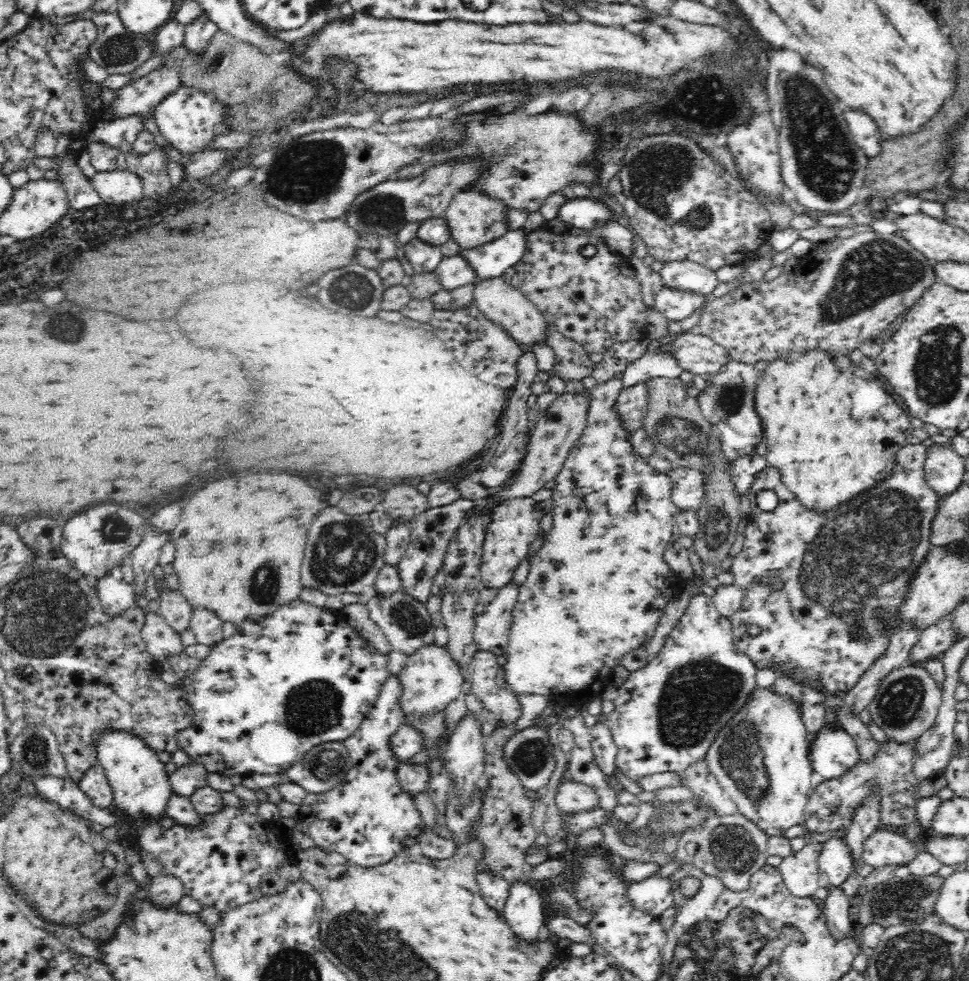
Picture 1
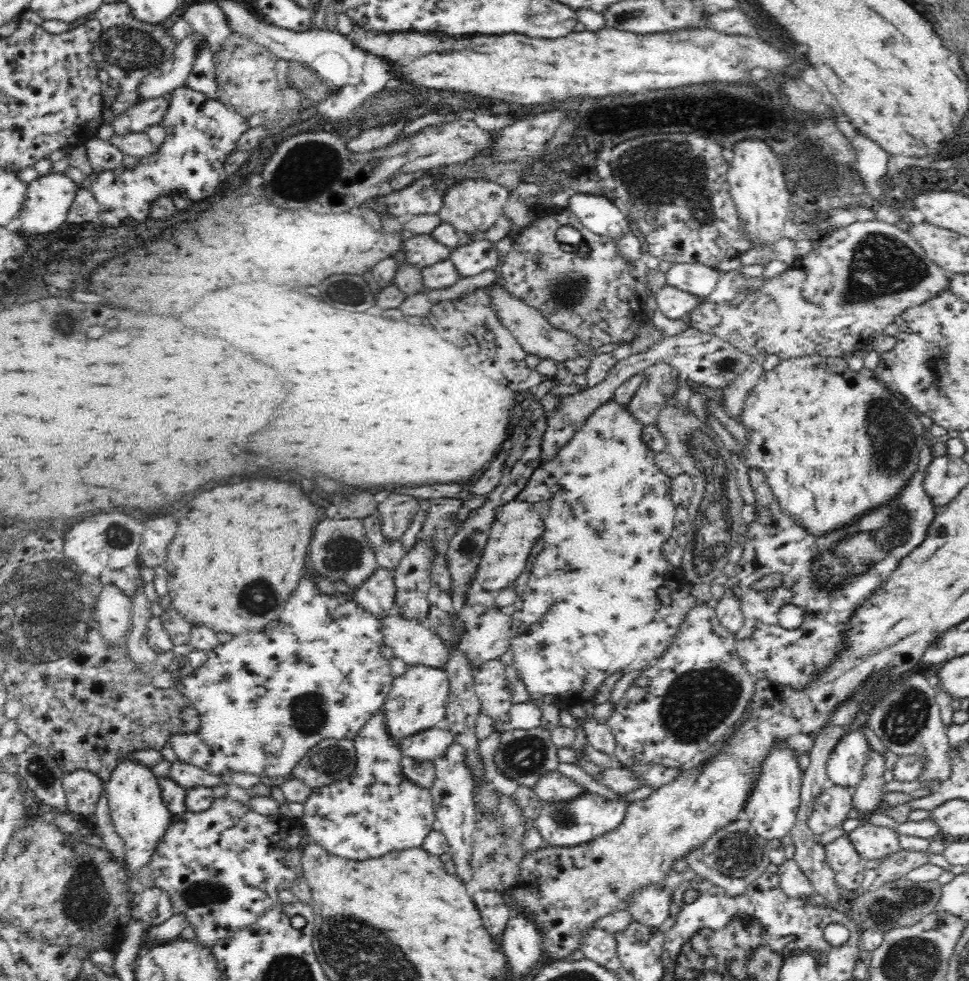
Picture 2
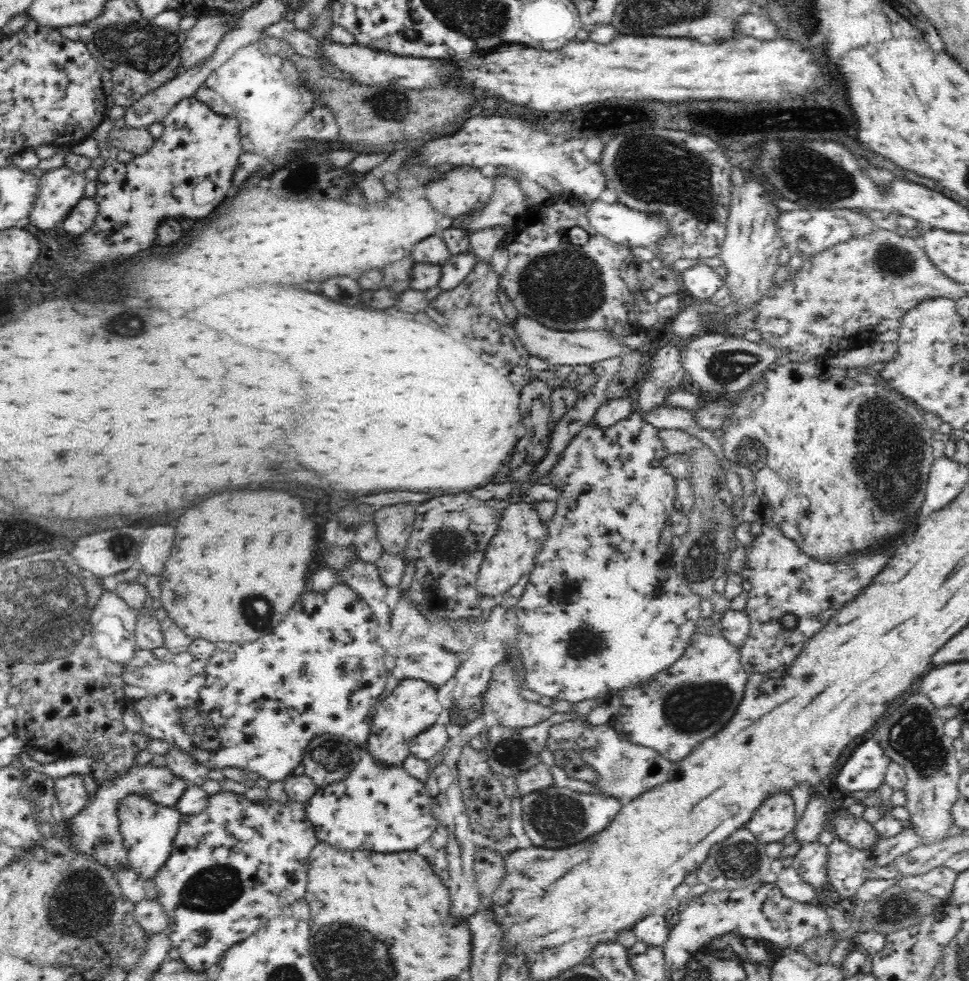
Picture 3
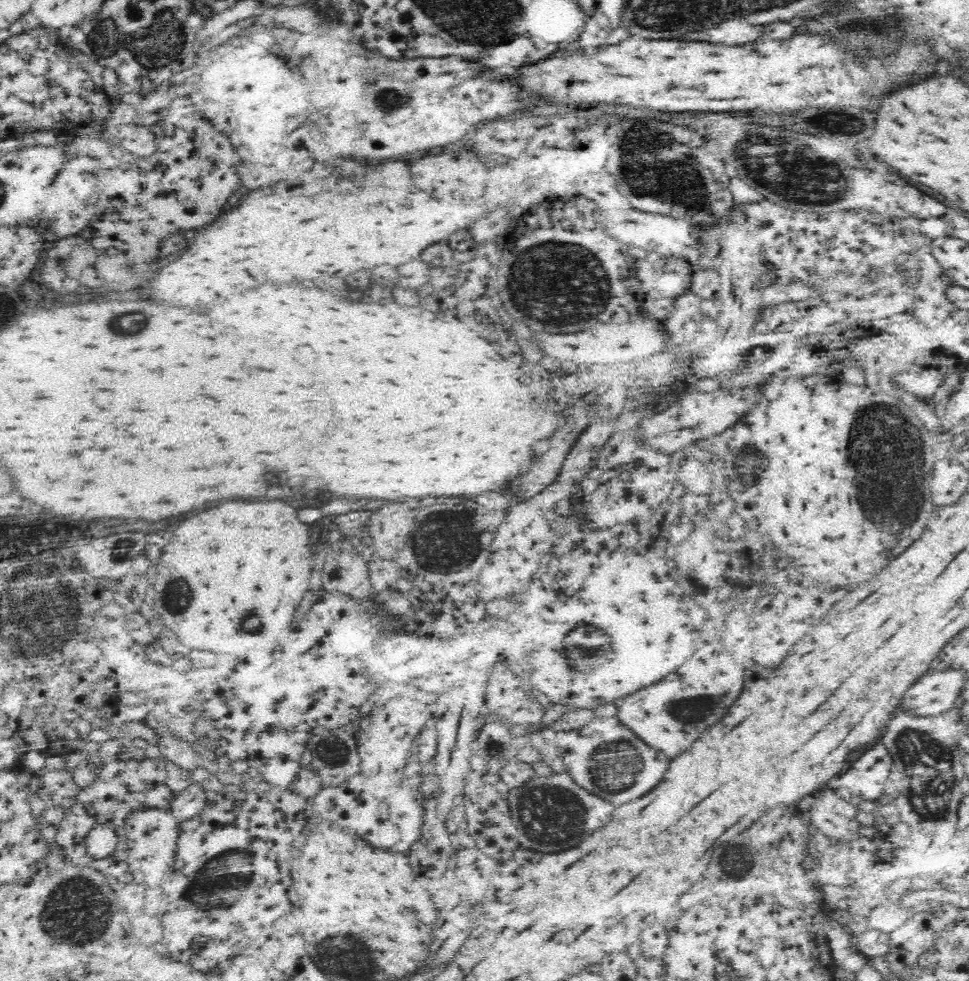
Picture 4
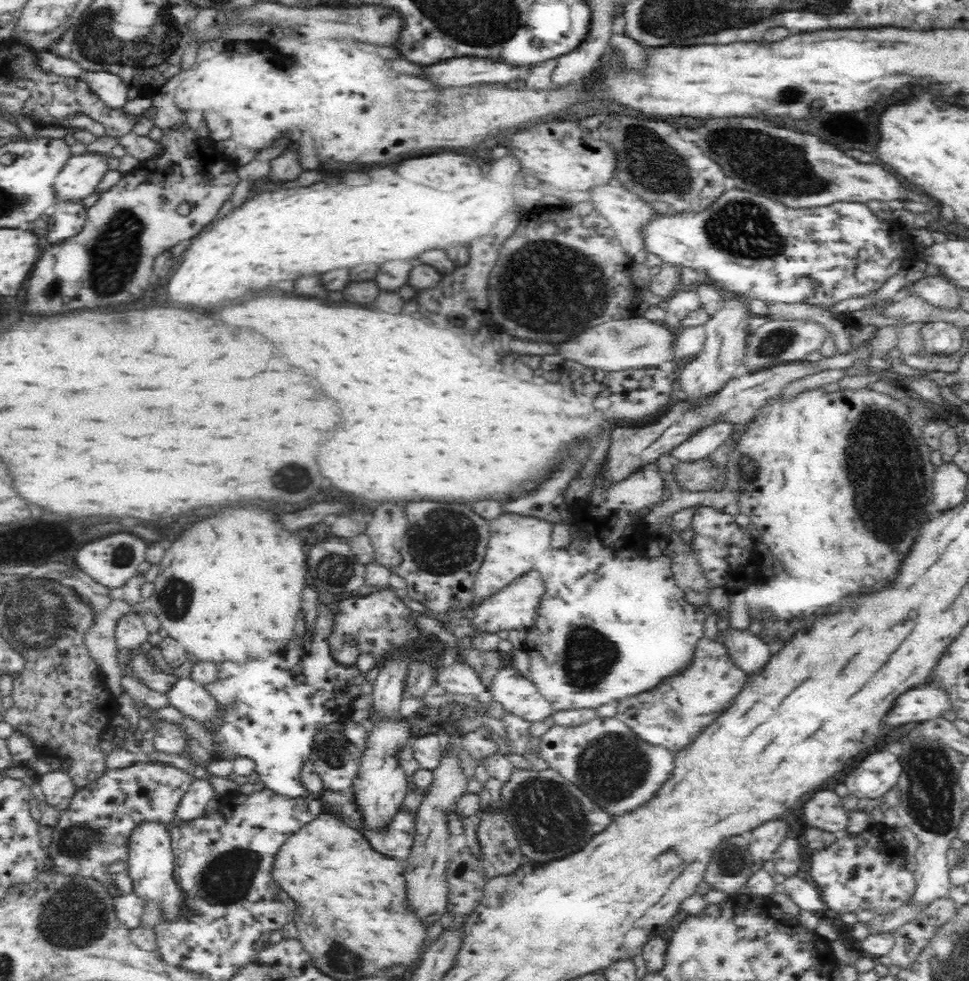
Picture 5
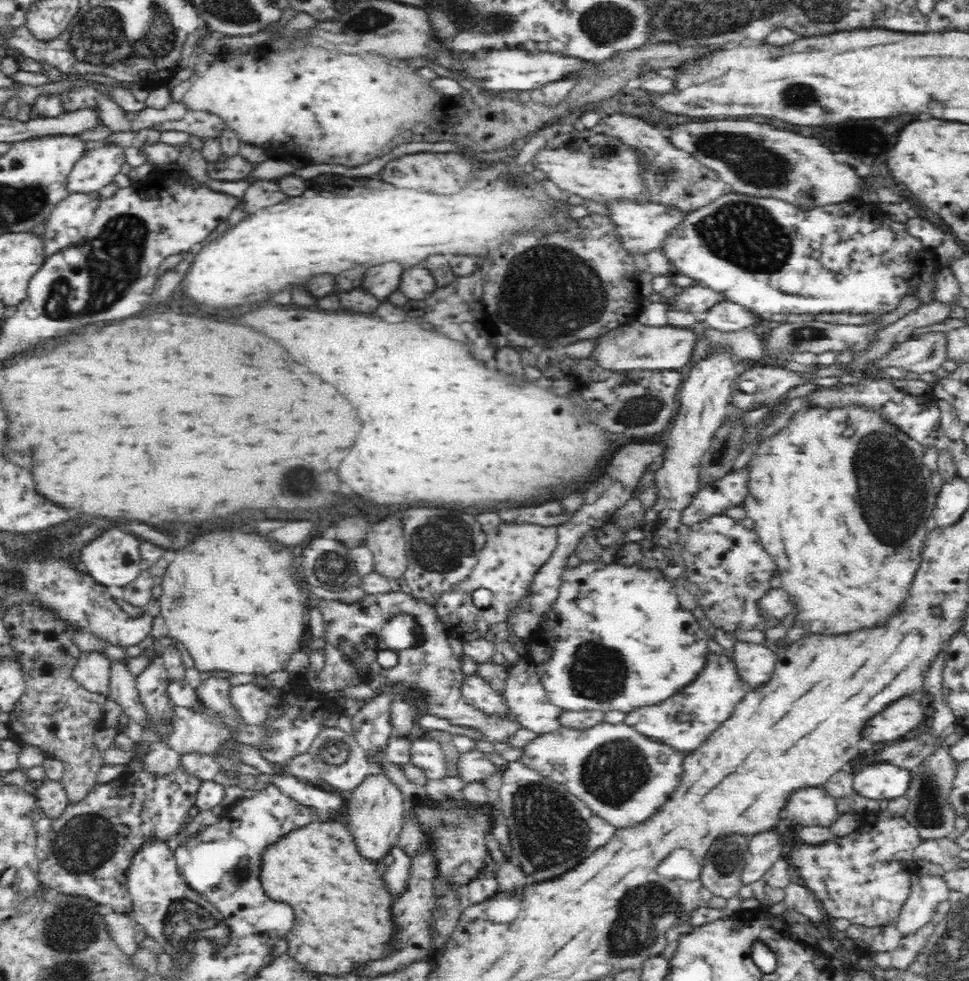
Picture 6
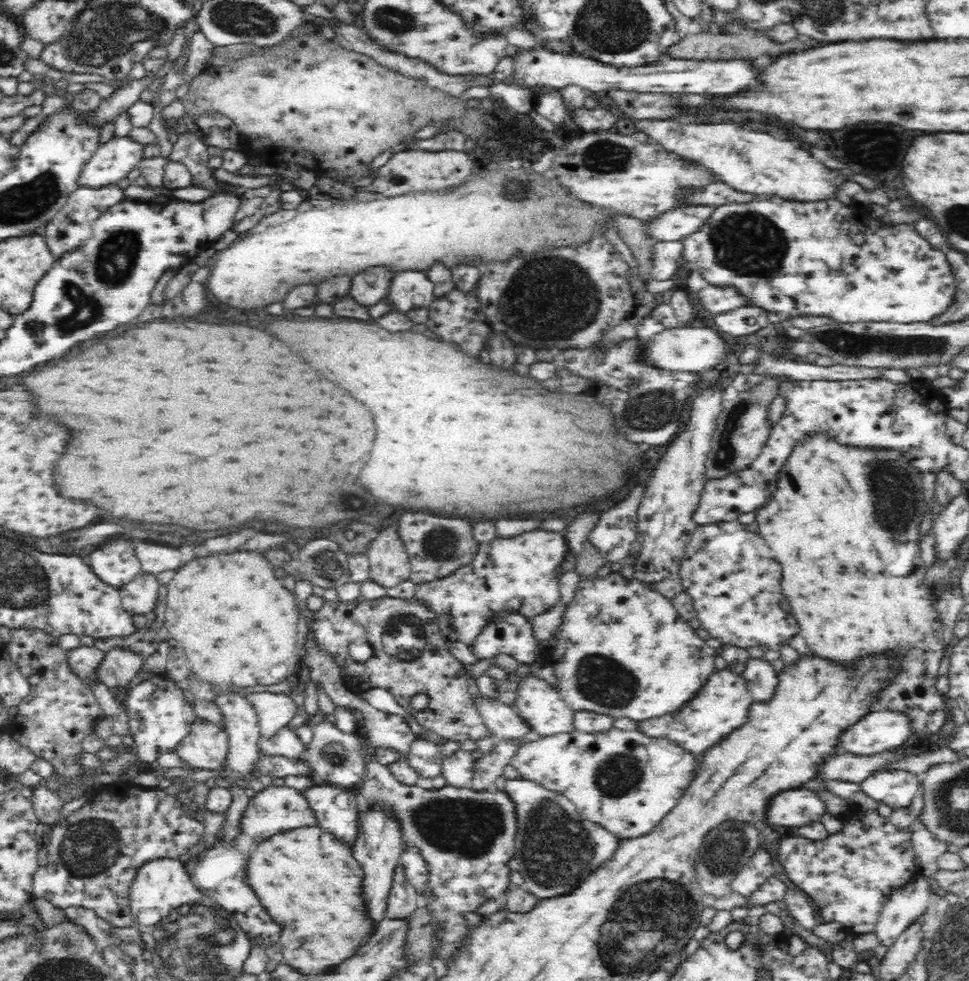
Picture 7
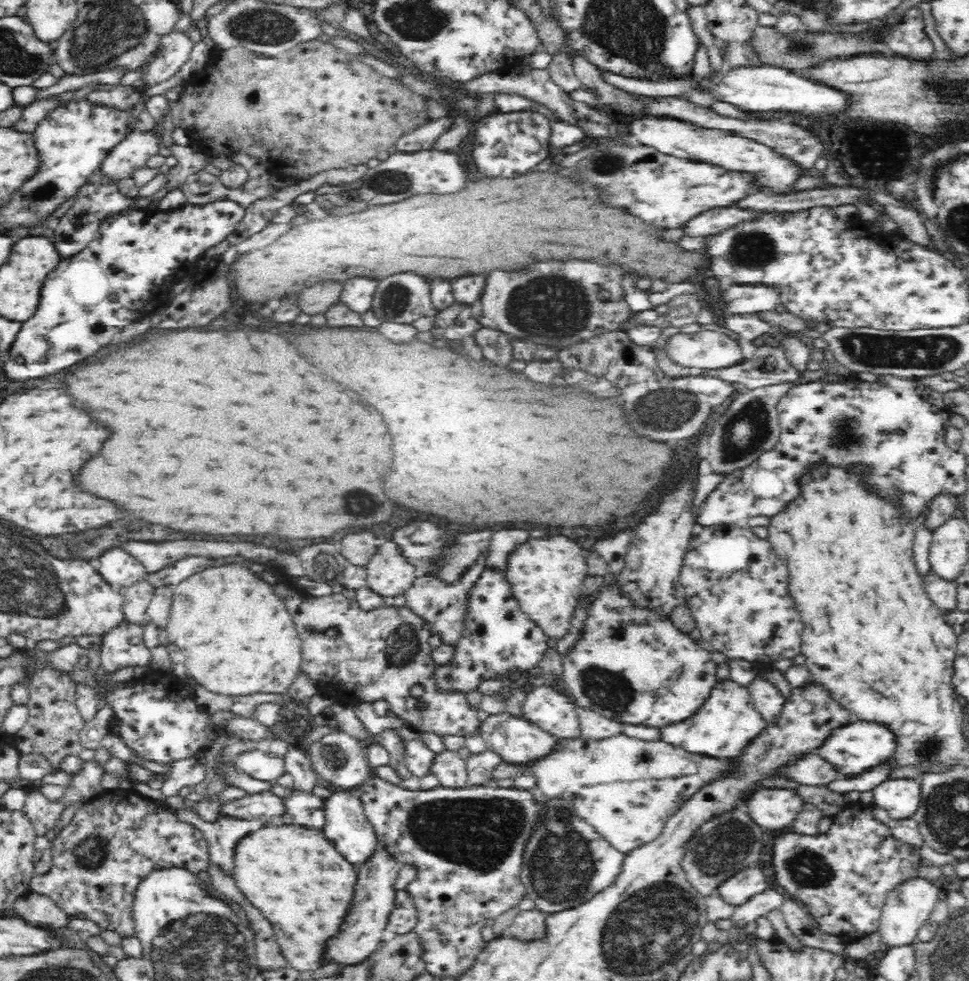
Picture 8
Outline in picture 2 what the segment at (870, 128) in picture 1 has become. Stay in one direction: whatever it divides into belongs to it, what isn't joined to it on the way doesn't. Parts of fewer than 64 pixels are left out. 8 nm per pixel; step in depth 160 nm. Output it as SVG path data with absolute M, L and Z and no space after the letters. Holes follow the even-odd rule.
M858 133L856 138L852 138L852 144L856 148L857 162L855 169L860 173L863 183L867 189L878 186L881 179L887 175L888 154L876 146L872 140L864 138L864 135Z

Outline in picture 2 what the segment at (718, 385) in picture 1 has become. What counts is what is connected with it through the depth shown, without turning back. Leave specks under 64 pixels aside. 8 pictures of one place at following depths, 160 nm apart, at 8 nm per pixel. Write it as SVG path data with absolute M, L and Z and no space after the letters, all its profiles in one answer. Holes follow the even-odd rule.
M760 353L756 360L746 370L739 374L732 384L729 384L723 390L724 402L722 406L727 411L727 414L738 421L738 416L744 408L744 402L748 396L748 392L756 386L758 378L764 372L762 362L765 360L765 354Z

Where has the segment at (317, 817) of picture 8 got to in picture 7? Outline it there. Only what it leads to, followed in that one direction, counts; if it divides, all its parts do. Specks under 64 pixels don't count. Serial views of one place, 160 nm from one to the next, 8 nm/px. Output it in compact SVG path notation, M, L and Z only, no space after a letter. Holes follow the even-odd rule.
M268 786L257 792L245 806L239 821L239 830L233 839L224 839L220 832L216 835L212 848L204 849L196 858L190 858L185 864L186 872L192 884L204 895L214 899L217 906L228 910L238 922L238 926L247 934L251 946L268 948L270 944L278 944L280 934L284 930L282 924L274 922L274 918L264 910L258 896L254 894L252 886L246 884L248 878L248 864L252 850L272 838L274 834L288 832L292 828L302 826L320 826L315 812L308 806L298 789L286 786Z

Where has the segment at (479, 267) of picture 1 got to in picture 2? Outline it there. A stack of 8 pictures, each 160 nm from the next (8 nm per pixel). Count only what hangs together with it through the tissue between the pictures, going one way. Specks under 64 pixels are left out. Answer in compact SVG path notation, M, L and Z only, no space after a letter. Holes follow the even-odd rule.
M482 238L453 249L449 259L462 278L494 270L498 266L498 254L494 243Z

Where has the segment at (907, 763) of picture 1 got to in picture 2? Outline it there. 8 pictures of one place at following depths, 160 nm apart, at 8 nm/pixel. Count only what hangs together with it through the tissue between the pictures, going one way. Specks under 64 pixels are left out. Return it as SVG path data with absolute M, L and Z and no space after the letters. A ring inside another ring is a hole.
M833 784L822 790L806 822L808 829L818 836L853 816L852 793L849 788Z

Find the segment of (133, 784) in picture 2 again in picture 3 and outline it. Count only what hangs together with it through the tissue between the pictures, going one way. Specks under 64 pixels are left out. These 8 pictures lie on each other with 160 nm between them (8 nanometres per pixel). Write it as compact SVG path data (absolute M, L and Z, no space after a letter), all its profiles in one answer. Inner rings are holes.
M128 795L118 805L119 829L128 851L131 868L152 882L155 874L164 866L173 849L182 814L175 807L163 807L144 795Z

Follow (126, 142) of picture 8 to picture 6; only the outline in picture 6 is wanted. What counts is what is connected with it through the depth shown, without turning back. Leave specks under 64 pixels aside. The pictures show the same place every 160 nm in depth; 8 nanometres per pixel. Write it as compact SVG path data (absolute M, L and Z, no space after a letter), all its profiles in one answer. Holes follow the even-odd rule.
M101 144L93 150L86 150L83 158L72 166L68 178L66 178L66 191L69 195L97 193L114 181L114 177L121 172L123 164L126 162L123 147L117 144Z

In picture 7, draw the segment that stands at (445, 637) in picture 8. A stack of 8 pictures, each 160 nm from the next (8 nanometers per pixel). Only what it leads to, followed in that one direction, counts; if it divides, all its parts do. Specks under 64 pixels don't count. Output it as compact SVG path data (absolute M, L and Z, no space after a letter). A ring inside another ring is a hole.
M530 530L512 538L496 538L479 546L478 554L474 556L472 564L456 570L446 578L416 586L414 598L426 601L430 609L437 614L437 626L447 641L473 645L482 633L482 628L488 626L488 621L492 622L492 617L507 612L532 618L558 602L559 581L554 573L565 557L566 551L567 546L564 544L562 534L550 530Z

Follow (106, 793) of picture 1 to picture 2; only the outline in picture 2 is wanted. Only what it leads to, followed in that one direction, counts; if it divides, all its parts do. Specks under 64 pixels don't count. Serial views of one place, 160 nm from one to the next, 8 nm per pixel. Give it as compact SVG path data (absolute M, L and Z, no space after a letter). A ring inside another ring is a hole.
M76 770L66 773L62 789L66 797L66 813L91 816L95 813L100 794L105 792L105 784L86 770Z

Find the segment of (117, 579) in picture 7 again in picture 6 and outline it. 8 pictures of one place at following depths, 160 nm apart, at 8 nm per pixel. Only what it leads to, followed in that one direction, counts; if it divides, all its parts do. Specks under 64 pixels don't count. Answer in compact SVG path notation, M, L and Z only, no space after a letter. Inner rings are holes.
M108 530L96 540L88 542L88 546L82 550L82 560L78 562L82 570L89 574L98 584L114 590L117 587L126 586L134 582L142 573L142 555L140 555L140 540L136 540L130 534L124 534L120 530Z

